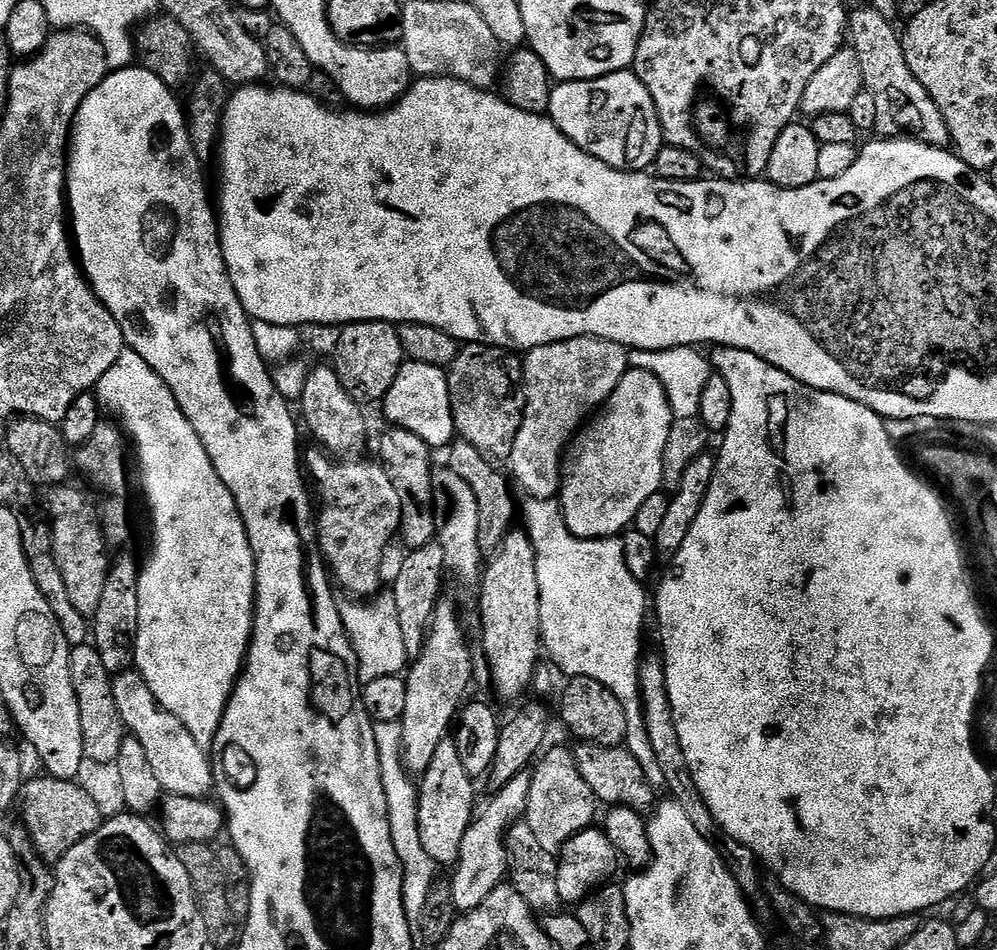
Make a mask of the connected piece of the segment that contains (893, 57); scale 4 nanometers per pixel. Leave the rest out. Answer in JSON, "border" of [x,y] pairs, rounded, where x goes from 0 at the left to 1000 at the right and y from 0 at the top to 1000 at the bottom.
{"border":[[[874,6],[856,12],[853,25],[857,31],[857,38],[859,34],[857,49],[863,59],[867,83],[880,103],[881,124],[878,138],[887,145],[903,145],[910,141],[931,152],[950,153],[953,138],[947,115],[915,77],[915,71],[911,67],[911,54],[907,51],[904,35],[899,35],[899,25]]]}

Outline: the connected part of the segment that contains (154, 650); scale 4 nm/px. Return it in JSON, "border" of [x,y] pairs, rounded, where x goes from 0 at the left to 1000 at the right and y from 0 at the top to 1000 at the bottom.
{"border":[[[125,368],[123,373],[118,377],[118,381],[114,381],[114,385],[110,385],[110,389],[106,389],[106,394],[100,400],[98,405],[99,418],[103,421],[108,429],[117,438],[115,441],[122,447],[123,454],[126,456],[127,462],[134,468],[134,484],[140,487],[140,509],[144,513],[144,522],[148,525],[148,535],[152,538],[152,586],[148,589],[148,595],[145,596],[144,602],[142,598],[142,605],[138,611],[138,626],[140,629],[140,663],[138,666],[138,673],[140,673],[140,683],[135,683],[134,686],[134,699],[140,702],[139,708],[142,711],[143,719],[147,720],[152,727],[152,732],[155,733],[156,737],[163,742],[168,749],[173,749],[184,762],[189,765],[191,773],[198,777],[206,777],[205,775],[213,775],[222,769],[225,752],[229,747],[230,738],[233,736],[234,729],[237,727],[239,717],[242,715],[243,708],[247,703],[247,696],[251,689],[251,679],[255,668],[255,649],[259,644],[259,586],[257,579],[253,571],[253,565],[249,562],[249,553],[245,551],[245,545],[241,537],[240,531],[237,529],[237,523],[233,521],[233,517],[230,516],[228,509],[225,508],[225,504],[221,502],[220,497],[217,496],[217,489],[213,487],[213,480],[209,476],[209,472],[205,468],[205,465],[201,458],[197,455],[197,451],[191,443],[189,443],[189,437],[186,436],[184,431],[181,429],[181,422],[178,421],[176,413],[165,404],[164,400],[157,392],[148,384],[148,378],[144,376],[139,369],[132,371],[132,368]]]}

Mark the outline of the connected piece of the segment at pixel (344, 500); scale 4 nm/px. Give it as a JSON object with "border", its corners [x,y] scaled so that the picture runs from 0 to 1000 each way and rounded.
{"border":[[[345,482],[342,488],[333,488],[326,495],[325,531],[323,526],[319,555],[321,576],[340,618],[342,615],[365,626],[362,628],[373,629],[397,598],[395,591],[385,589],[385,584],[401,560],[406,523],[386,489],[385,494],[373,484],[361,483],[365,482]]]}

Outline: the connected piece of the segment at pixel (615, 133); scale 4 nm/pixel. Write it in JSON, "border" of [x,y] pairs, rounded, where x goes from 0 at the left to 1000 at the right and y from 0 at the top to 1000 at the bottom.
{"border":[[[634,74],[613,76],[595,84],[568,84],[559,87],[554,95],[552,122],[582,156],[613,174],[614,177],[636,181],[653,178],[668,151],[666,133],[662,127],[654,96]]]}

